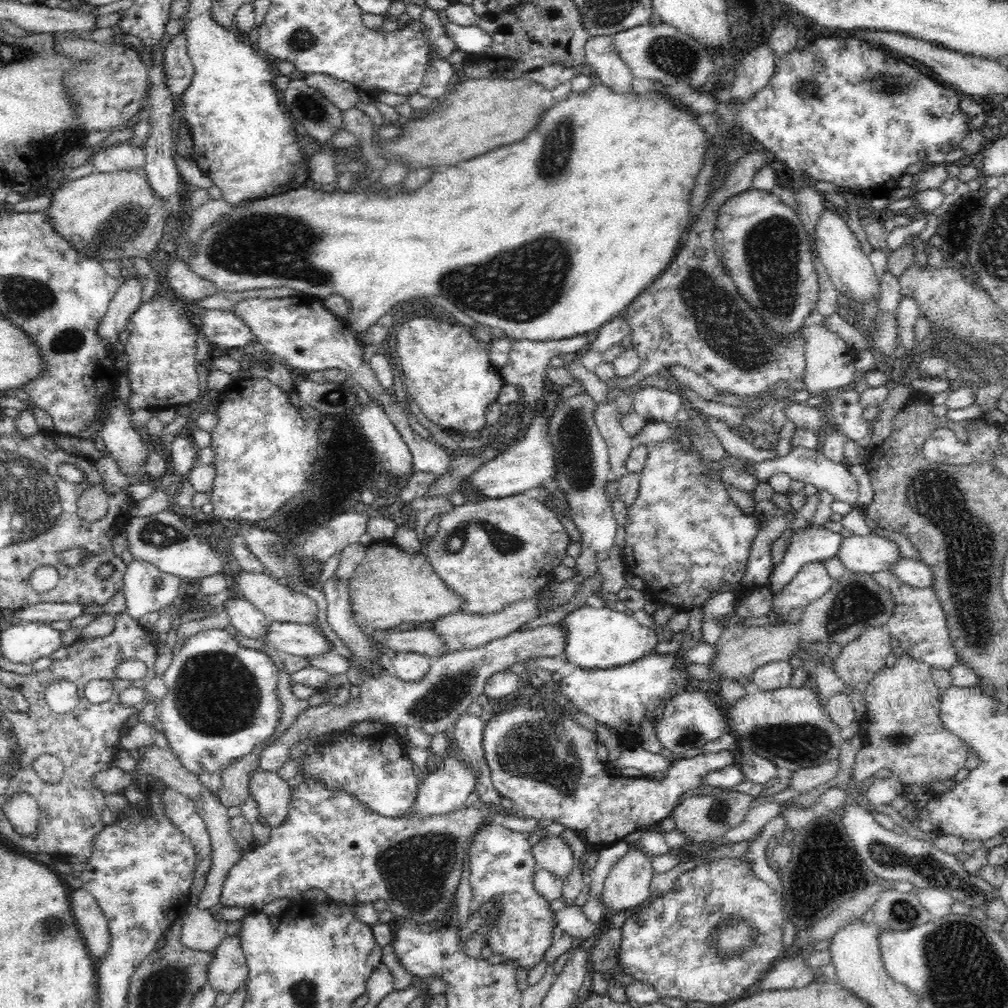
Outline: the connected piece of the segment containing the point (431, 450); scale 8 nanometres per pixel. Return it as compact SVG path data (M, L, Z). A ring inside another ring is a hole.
M306 293L283 298L247 298L238 301L231 310L250 327L255 340L262 344L262 348L270 354L270 360L273 362L276 363L282 358L291 368L307 371L338 369L346 374L349 382L356 382L365 388L400 431L400 435L411 450L413 468L416 471L429 472L438 477L448 472L454 459L453 455L448 454L446 448L440 447L431 438L424 439L412 431L408 423L409 410L404 398L401 396L392 400L391 396L388 396L375 372L362 357L364 348L362 341L356 338L346 320L336 317L324 306L321 298Z

